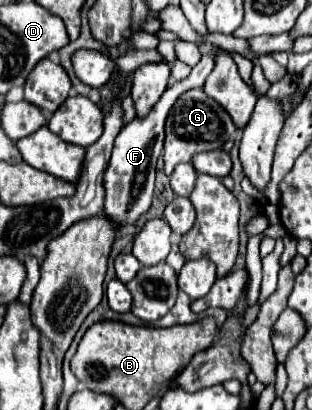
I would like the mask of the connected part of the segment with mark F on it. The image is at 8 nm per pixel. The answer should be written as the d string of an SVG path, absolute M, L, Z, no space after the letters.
M202 54L202 60L192 68L192 72L190 72L190 76L186 80L174 82L172 86L166 88L166 92L158 100L158 104L154 104L154 108L150 110L150 116L146 116L146 120L134 118L116 136L112 158L110 158L110 164L108 164L106 172L104 172L106 198L104 198L104 212L102 212L116 228L124 228L128 224L134 224L150 208L152 194L154 194L156 162L158 162L158 156L162 154L166 116L168 116L174 100L178 100L180 94L184 94L190 88L204 86L208 74L214 70L214 64L216 64L214 54Z

